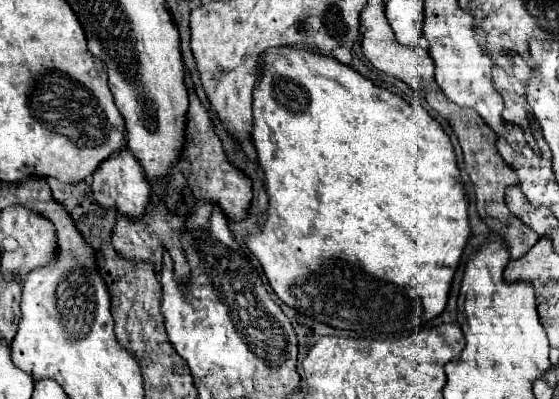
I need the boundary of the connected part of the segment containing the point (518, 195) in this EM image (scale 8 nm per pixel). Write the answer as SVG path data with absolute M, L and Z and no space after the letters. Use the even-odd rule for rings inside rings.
M514 187L507 190L505 195L505 202L509 210L512 212L512 214L517 215L518 217L518 207L520 203L520 200L527 201L524 194L522 193L520 187Z

